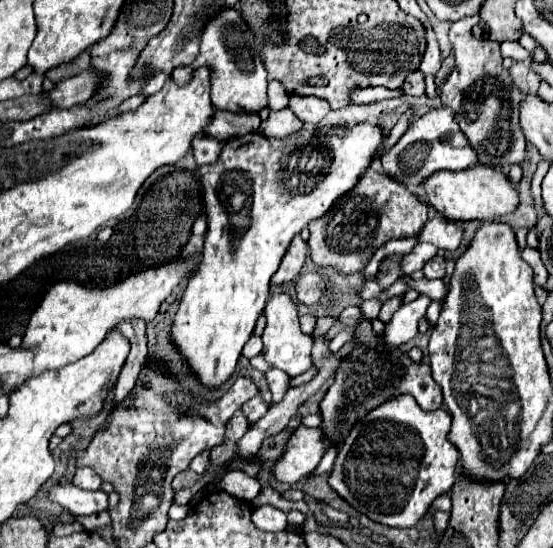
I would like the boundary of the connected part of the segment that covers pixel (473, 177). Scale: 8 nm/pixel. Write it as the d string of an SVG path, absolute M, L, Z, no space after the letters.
M475 164L459 172L437 172L435 176L427 178L423 186L427 190L429 204L447 220L453 222L471 222L471 220L491 222L515 212L515 208L519 206L519 192L515 190L509 176L497 168L483 164Z

